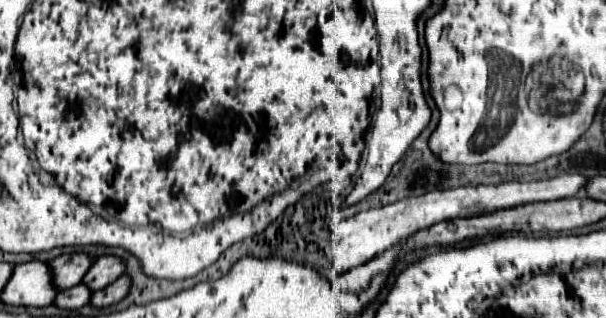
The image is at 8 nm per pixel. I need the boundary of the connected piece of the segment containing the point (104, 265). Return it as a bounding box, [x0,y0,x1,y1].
[81,257,125,291]

